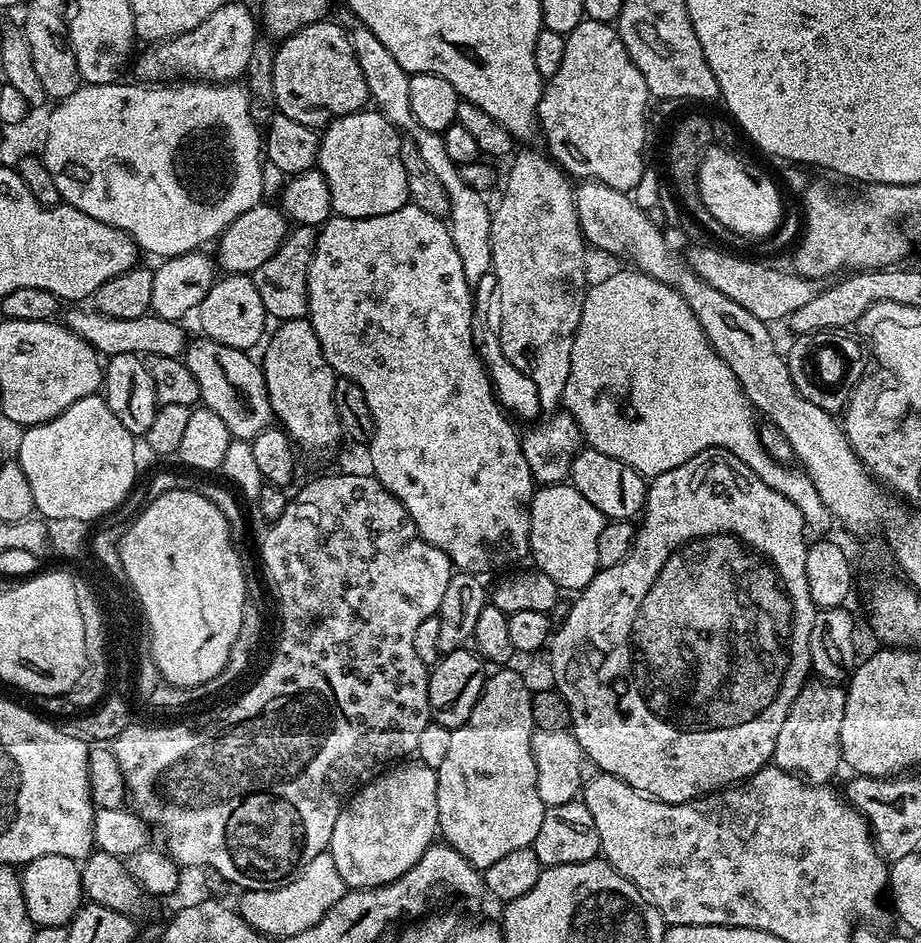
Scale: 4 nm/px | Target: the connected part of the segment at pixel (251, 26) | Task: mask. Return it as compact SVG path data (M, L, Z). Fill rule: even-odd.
M230 2L214 10L206 22L198 22L194 30L153 43L135 61L136 72L144 82L172 82L177 78L191 78L205 82L236 82L248 68L256 52L258 20L244 4Z

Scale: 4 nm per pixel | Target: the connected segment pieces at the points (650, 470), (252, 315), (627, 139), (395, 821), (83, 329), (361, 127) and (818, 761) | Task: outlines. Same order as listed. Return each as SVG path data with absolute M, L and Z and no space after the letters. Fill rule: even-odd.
M622 270L607 279L606 282L589 287L585 291L582 318L578 322L574 346L570 350L570 378L566 378L566 390L562 397L562 404L568 415L576 419L583 443L587 447L598 450L602 454L610 454L610 458L618 458L618 462L626 462L626 466L634 466L634 470L641 472L645 478L655 478L666 474L666 470L674 470L674 466L682 466L682 462L694 458L694 454L707 448L724 448L730 454L734 454L734 458L746 462L746 466L750 466L750 470L754 470L754 474L758 474L758 478L762 478L762 482L766 482L766 486L770 486L770 490L778 490L778 494L782 494L782 498L790 498L790 502L794 502L794 506L798 506L798 510L802 510L809 533L816 532L812 534L824 538L831 533L828 531L831 530L832 524L834 528L832 511L822 502L818 490L814 490L814 482L810 482L810 478L803 470L791 472L787 463L774 459L766 450L766 446L762 446L760 428L758 423L756 424L757 413L742 390L738 378L734 378L734 370L730 370L730 366L726 366L726 362L722 362L722 358L714 350L714 346L710 346L702 326L698 326L698 318L694 318L694 310L690 310L690 306L686 304L686 298L682 298L682 294L678 294L678 290L658 282L653 276L647 276L645 272Z
M221 275L210 286L206 298L202 298L198 309L199 316L200 328L204 331L201 333L207 339L222 346L245 350L252 350L256 343L259 345L265 339L266 329L270 324L268 311L262 306L262 297L258 294L258 286L254 286L251 275ZM264 327L266 327L265 332Z
M585 18L581 20L578 26L574 26L572 32L565 35L564 41L566 42L566 54L562 54L562 66L558 66L558 74L547 77L544 93L536 111L539 131L542 133L542 136L544 132L545 138L548 139L548 144L552 147L550 152L556 164L569 177L577 178L576 176L584 176L580 178L588 182L605 184L608 188L613 188L619 192L631 193L638 186L639 179L646 172L646 166L644 166L644 139L648 136L648 100L650 101L646 78L642 78L638 66L634 66L634 62L622 42L619 31L611 23L603 20L589 20Z
M419 762L407 764L389 767L361 784L355 794L349 795L343 810L338 814L338 822L334 822L334 834L328 846L334 866L338 866L338 874L342 874L342 882L349 889L377 888L402 878L402 874L406 874L406 870L410 870L410 866L414 866L437 839L440 823L436 769Z
M72 306L68 313L62 316L63 323L78 338L82 338L90 347L95 348L101 357L107 358L118 354L139 354L141 357L165 356L166 358L183 357L186 351L184 340L184 324L175 320L167 320L155 314L145 314L132 317L129 320L122 317L108 317L97 310L87 312L84 306Z
M378 110L351 112L332 120L319 133L320 155L318 169L325 176L329 187L332 211L346 218L374 218L382 214L394 214L394 210L409 203L406 186L406 170L400 157L401 133Z
M809 682L794 698L786 722L774 746L772 760L775 767L791 772L810 784L828 784L831 776L842 768L840 759L840 735L842 714L846 714L846 691L828 682Z

